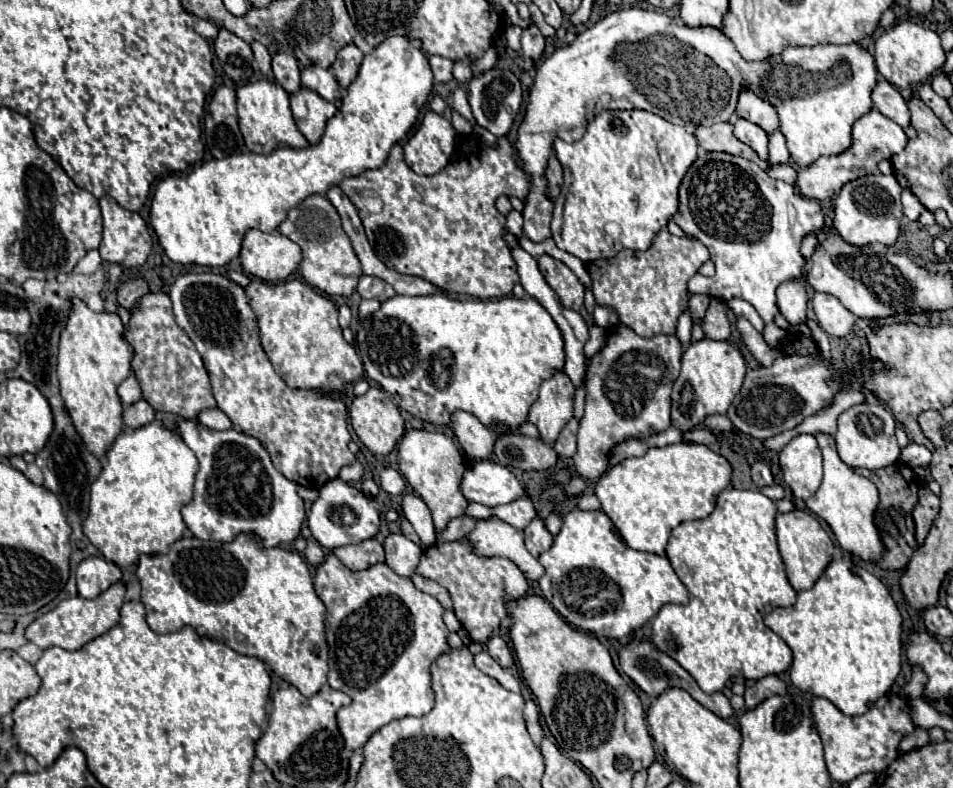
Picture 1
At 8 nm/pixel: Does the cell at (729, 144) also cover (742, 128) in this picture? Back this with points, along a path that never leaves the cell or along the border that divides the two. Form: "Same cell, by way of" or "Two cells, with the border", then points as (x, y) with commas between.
Two cells, with the border (732, 121), (736, 139), (752, 147), (760, 156), (760, 159), (768, 162)

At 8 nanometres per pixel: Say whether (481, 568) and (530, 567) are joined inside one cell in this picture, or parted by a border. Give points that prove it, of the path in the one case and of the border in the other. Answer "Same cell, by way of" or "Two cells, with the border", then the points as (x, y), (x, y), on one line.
Two cells, with the border (464, 539), (478, 557), (503, 557), (510, 559), (529, 581)

